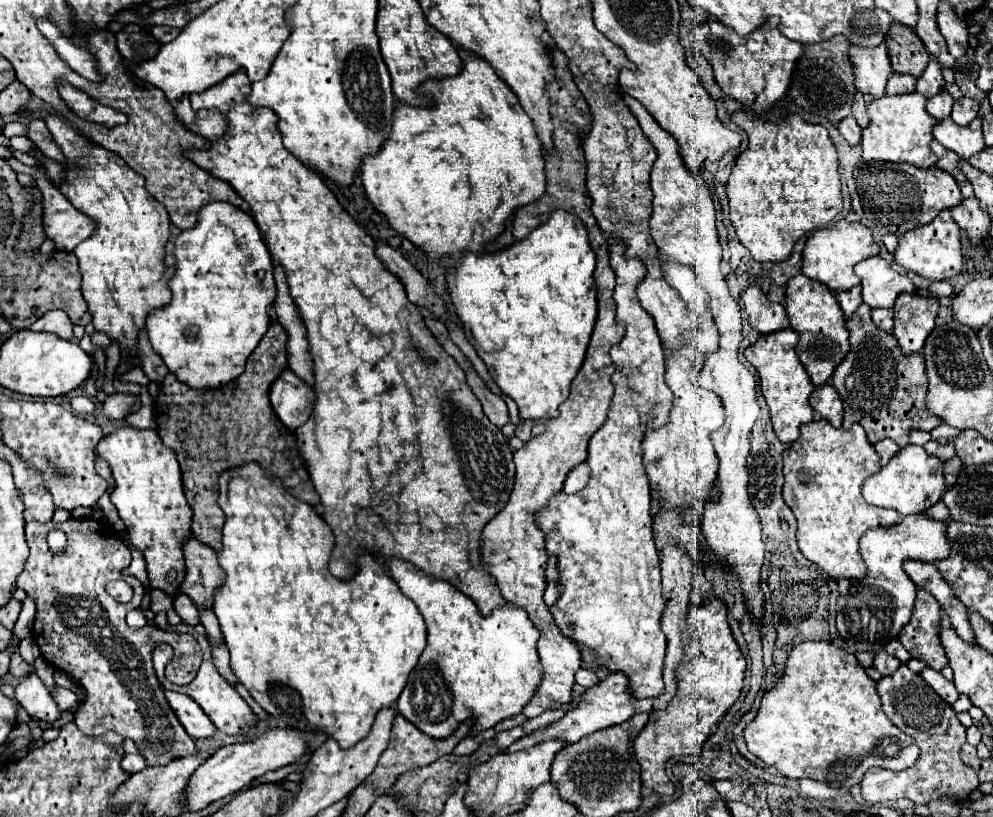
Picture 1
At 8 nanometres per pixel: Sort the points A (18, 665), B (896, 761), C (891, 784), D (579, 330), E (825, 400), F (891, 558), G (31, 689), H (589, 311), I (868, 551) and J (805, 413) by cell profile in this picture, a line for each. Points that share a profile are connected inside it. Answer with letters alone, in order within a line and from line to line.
A
B
C
D H
E
F I
G
J

